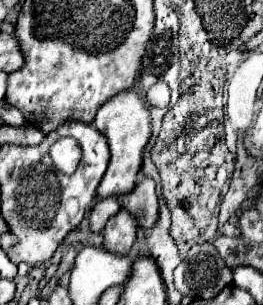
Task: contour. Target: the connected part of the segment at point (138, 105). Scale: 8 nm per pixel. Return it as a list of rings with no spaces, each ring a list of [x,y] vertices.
[[[130,88],[122,94],[112,96],[104,106],[100,106],[94,126],[106,136],[108,146],[110,146],[110,154],[112,154],[108,170],[96,190],[96,196],[98,198],[124,196],[136,186],[138,170],[142,166],[142,152],[144,152],[144,146],[148,144],[148,138],[150,138],[150,112],[148,112],[144,94],[136,88]]]

